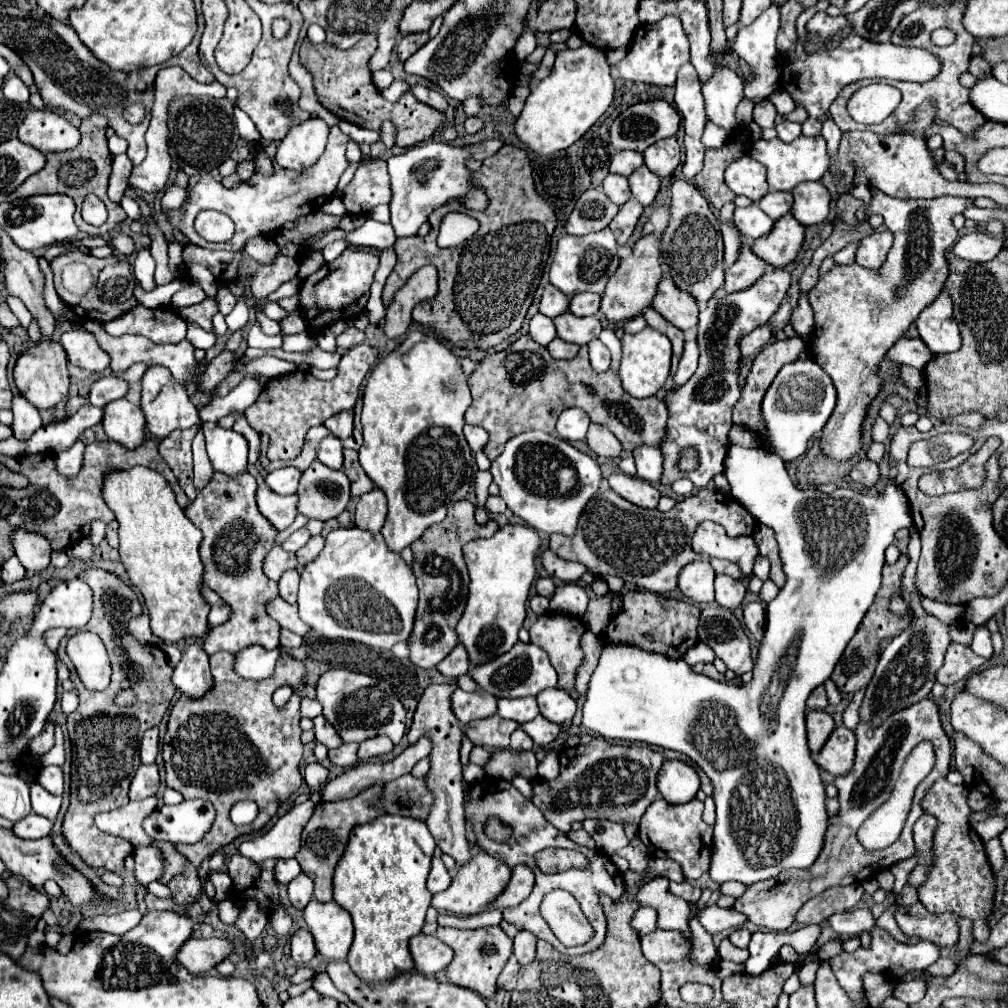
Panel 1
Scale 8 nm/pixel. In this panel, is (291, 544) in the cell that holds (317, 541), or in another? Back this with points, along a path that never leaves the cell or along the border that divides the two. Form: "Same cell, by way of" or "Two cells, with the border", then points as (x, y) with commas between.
Two cells, with the border (296, 553), (297, 551), (299, 551), (300, 548), (303, 548), (308, 543), (308, 540), (310, 540), (311, 537)

